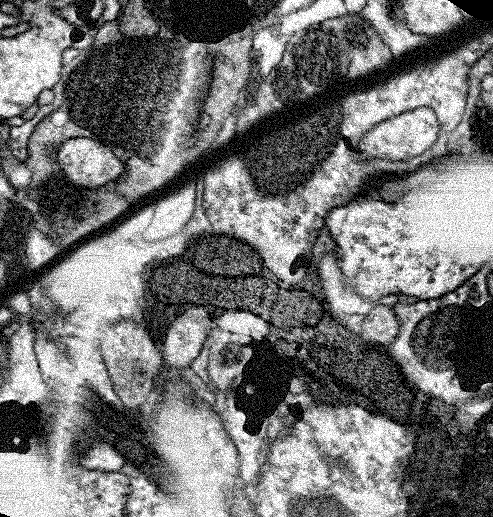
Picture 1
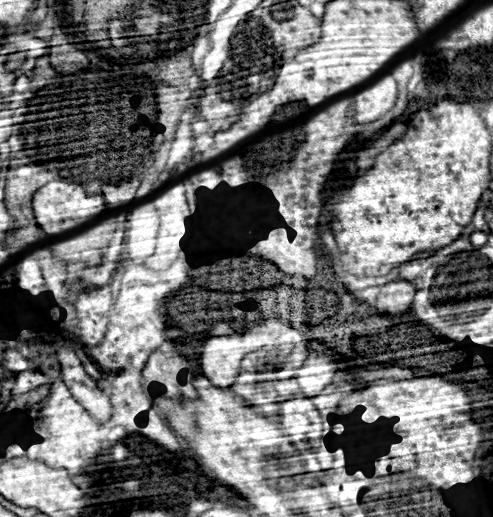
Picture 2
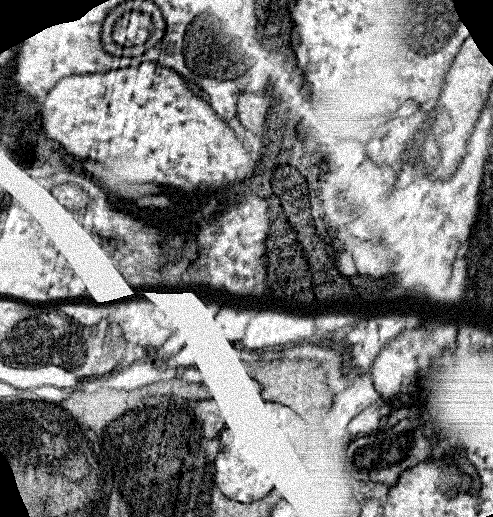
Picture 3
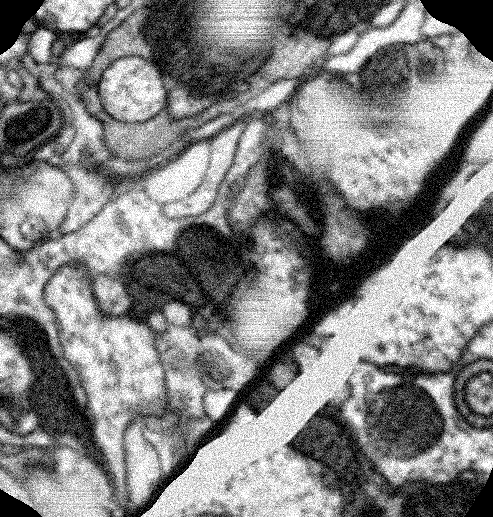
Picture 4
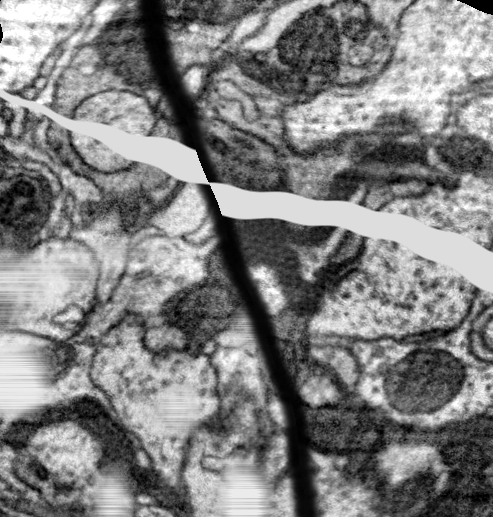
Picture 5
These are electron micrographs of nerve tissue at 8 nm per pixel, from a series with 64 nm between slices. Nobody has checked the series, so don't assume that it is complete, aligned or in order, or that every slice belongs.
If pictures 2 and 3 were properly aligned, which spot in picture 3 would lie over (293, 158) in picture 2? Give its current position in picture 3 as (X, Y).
(162, 259)

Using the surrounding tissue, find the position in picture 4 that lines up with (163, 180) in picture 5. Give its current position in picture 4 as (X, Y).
(167, 139)

